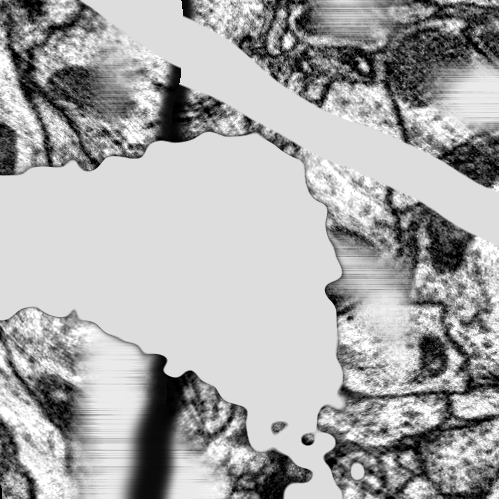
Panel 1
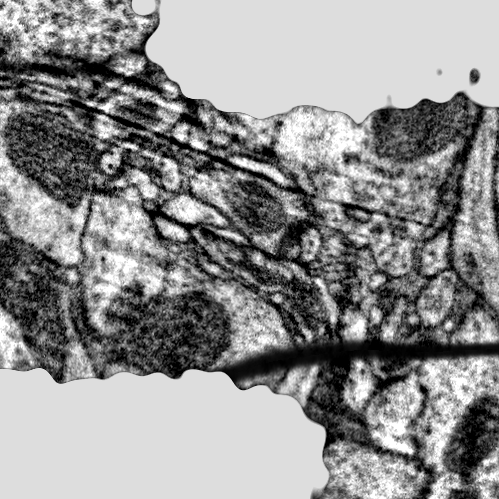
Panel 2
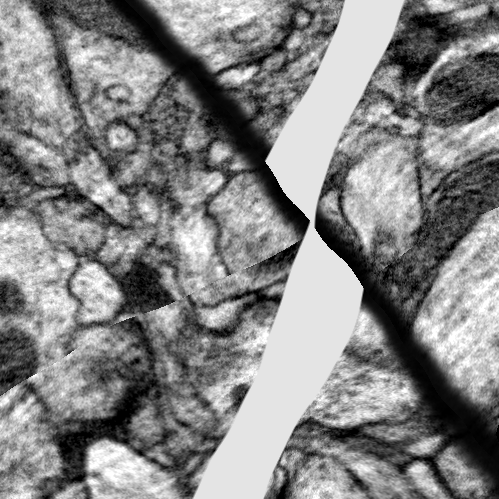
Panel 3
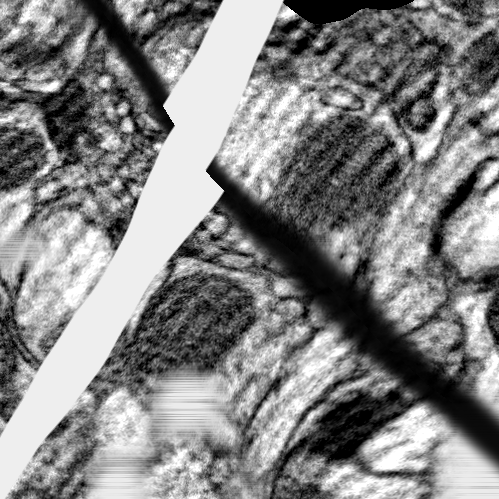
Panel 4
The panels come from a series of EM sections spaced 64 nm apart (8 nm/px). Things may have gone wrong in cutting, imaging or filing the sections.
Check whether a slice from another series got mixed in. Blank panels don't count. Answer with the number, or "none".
none

